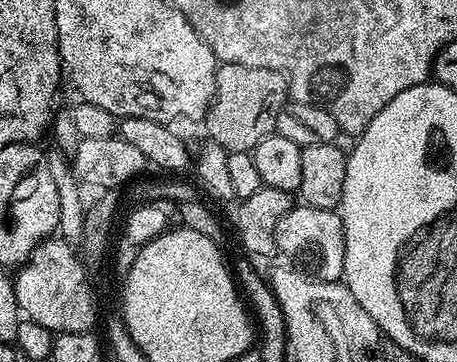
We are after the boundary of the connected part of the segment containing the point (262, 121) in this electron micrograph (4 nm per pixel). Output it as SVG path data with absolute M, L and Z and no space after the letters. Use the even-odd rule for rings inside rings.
M225 62L216 68L216 97L212 99L207 114L202 119L202 125L208 129L207 137L217 142L228 151L229 155L247 155L266 136L274 133L278 112L282 112L285 102L289 101L288 82L270 68L250 68L246 64L230 64Z

